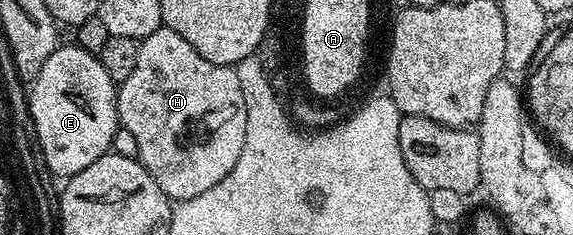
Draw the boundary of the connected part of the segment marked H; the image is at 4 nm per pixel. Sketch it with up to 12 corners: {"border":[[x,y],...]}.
{"border":[[161,25],[117,91],[175,203],[244,152],[235,67]]}

